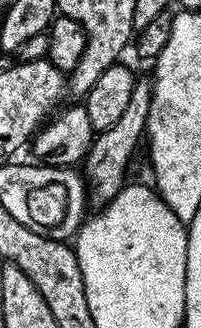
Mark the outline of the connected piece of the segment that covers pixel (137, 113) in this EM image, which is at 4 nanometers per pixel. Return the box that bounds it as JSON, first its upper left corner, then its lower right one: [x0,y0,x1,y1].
[82,77,152,208]

